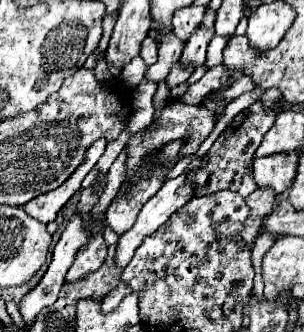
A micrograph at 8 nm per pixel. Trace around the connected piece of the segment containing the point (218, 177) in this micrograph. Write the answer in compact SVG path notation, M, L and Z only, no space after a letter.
M254 103L252 107L244 109L238 117L234 117L234 121L228 125L228 129L218 137L218 141L208 151L206 165L202 169L196 169L190 175L190 181L196 185L196 195L210 195L210 193L216 193L216 191L222 191L222 189L238 191L240 181L242 181L242 175L252 165L254 151L258 149L264 133L274 123L276 113L278 113L276 109L274 111L268 111L268 109L260 107L260 103Z

